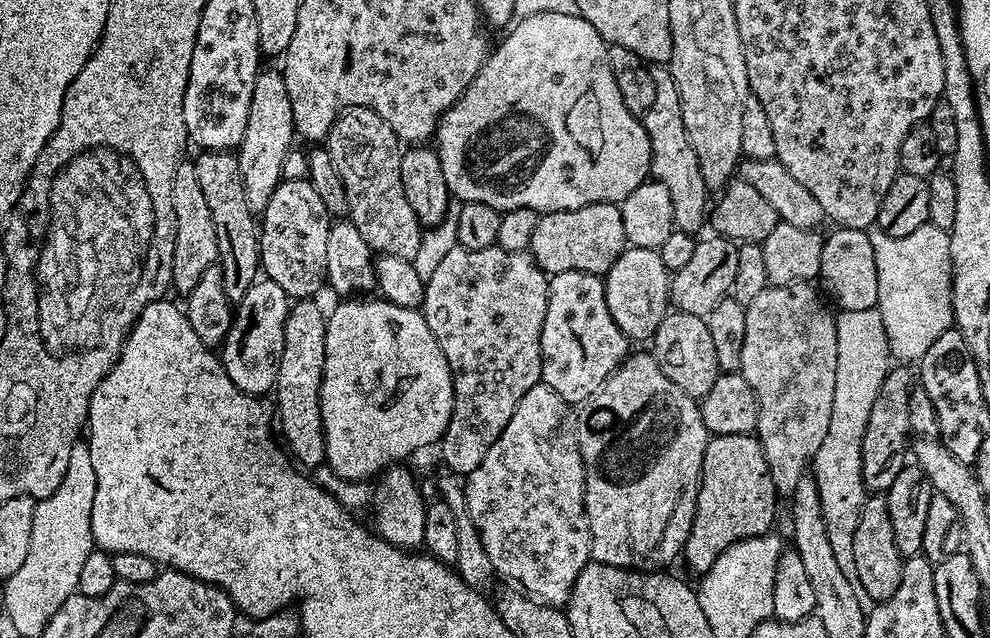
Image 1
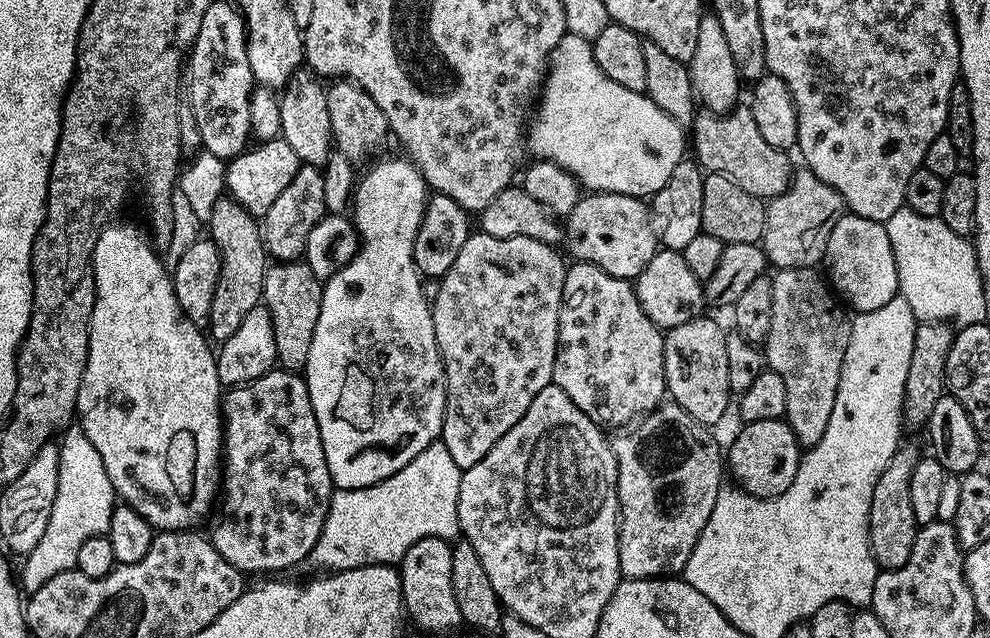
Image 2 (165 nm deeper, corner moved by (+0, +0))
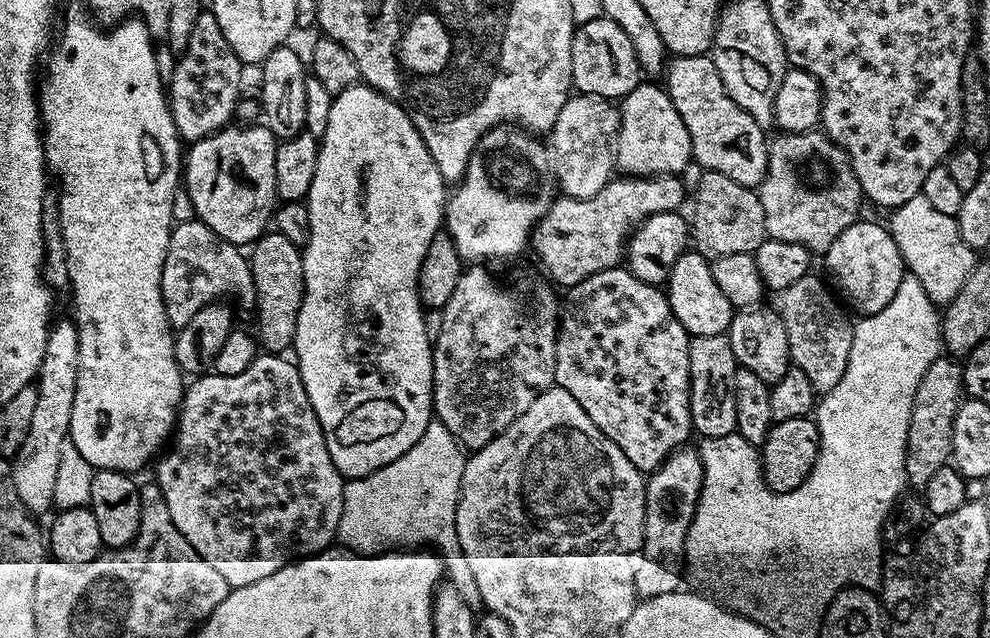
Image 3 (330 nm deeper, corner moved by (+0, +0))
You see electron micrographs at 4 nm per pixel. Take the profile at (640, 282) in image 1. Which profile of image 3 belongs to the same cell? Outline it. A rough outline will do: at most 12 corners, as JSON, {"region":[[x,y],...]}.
{"region":[[685,250],[666,281],[689,337],[727,333],[734,309],[701,252]]}

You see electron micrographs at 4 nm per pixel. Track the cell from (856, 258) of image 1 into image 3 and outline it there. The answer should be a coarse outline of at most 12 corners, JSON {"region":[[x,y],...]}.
{"region":[[857,219],[829,246],[828,272],[857,313],[898,294],[891,231]]}

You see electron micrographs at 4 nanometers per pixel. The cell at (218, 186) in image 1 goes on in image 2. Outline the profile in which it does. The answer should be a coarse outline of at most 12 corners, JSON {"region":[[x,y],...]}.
{"region":[[214,202],[206,228],[220,280],[206,321],[213,341],[242,326],[264,294],[257,217]]}

